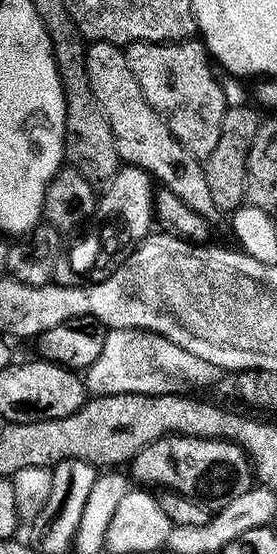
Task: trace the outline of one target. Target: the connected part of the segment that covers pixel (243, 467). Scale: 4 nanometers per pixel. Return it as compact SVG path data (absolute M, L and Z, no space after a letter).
M164 435L146 445L130 460L130 475L148 489L177 491L187 499L206 501L212 509L225 507L254 486L254 472L248 455L229 439L207 439L189 435Z

